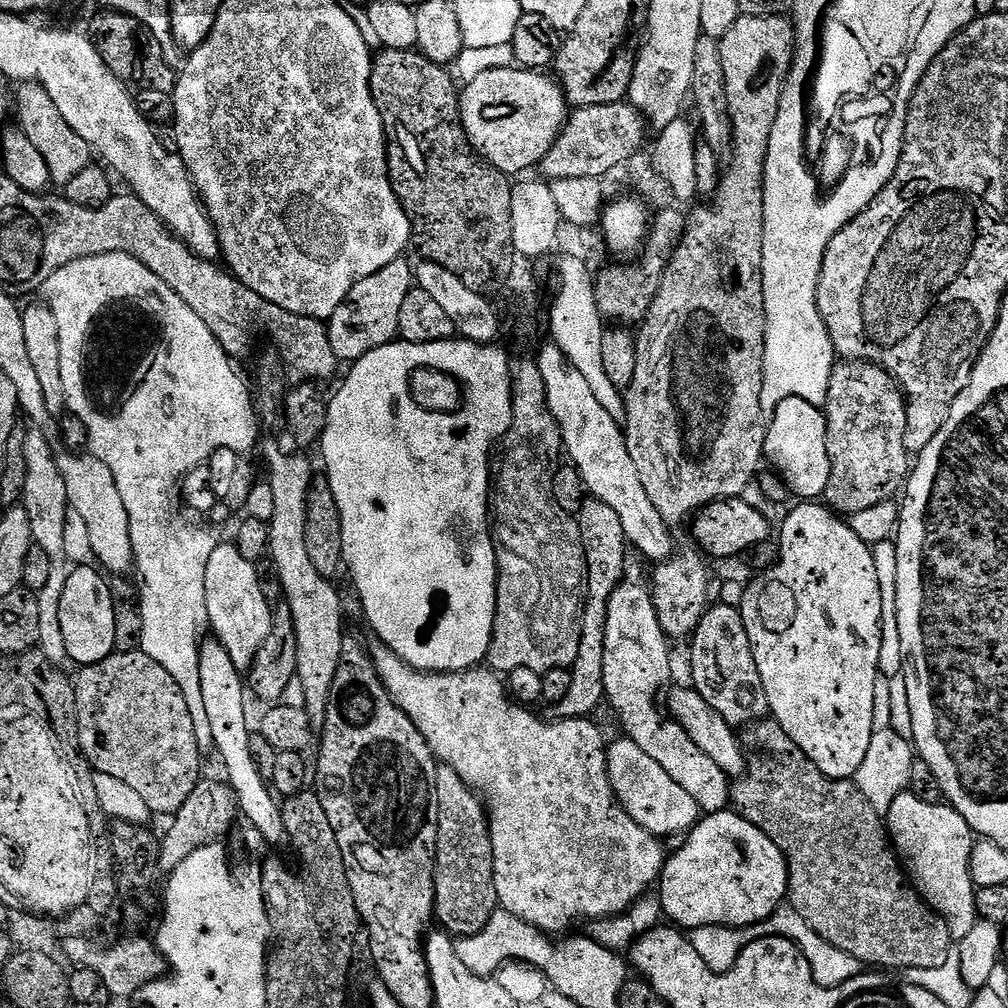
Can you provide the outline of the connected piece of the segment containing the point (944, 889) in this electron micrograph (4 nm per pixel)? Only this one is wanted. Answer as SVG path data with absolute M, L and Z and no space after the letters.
M908 790L900 792L888 807L886 832L891 847L914 884L916 879L915 887L924 903L942 917L949 933L961 935L964 930L961 923L968 908L970 912L974 898L974 886L969 880L966 865L967 856L974 850L974 844L968 841L970 830L960 816L943 803L931 804L910 793Z

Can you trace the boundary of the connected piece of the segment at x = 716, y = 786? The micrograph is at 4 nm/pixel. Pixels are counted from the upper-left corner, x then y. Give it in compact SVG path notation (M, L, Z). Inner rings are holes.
M621 583L608 599L608 608L602 621L602 682L604 700L616 711L620 724L624 727L623 735L634 741L638 750L646 754L661 769L673 784L692 801L701 813L723 812L730 804L730 784L712 764L704 764L705 753L701 752L684 734L684 728L673 719L664 720L656 709L656 695L660 692L660 683L664 680L664 667L668 664L668 648L658 614L654 610L651 591L640 584Z

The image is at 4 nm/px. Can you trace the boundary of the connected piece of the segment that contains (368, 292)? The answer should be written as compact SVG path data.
M404 262L388 264L378 274L370 274L370 278L362 278L350 290L350 294L334 310L334 314L329 316L326 321L327 344L330 346L333 357L337 361L348 360L355 362L360 360L370 350L380 348L383 344L393 343L396 331L396 315L402 306L402 298L410 290L410 268Z

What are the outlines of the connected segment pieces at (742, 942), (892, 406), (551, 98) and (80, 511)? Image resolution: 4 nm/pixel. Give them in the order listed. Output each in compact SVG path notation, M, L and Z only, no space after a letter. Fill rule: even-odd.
M787 904L776 908L774 914L769 917L768 924L752 924L750 927L744 928L722 928L719 926L715 928L693 928L690 932L690 941L693 950L704 965L711 972L719 974L732 969L732 963L750 941L756 941L760 937L771 935L771 933L786 937L797 946L805 963L809 966L813 980L824 988L841 987L850 978L863 973L863 964L858 962L852 955L848 955L844 951L838 950L837 947L831 946L820 935L814 933L814 930L810 930L806 922L799 917L798 912Z
M848 362L843 366L844 372L833 371L827 403L822 408L826 417L826 479L822 500L833 513L851 518L859 512L877 508L889 499L887 496L895 494L896 487L902 484L900 471L909 467L910 456L904 446L906 404L901 393L890 383L888 373L863 362Z
M519 66L486 70L486 74L478 74L474 82L463 85L459 93L458 116L460 112L460 120L458 119L458 124L466 140L466 135L468 135L469 142L467 140L467 143L471 151L488 167L496 169L505 177L516 176L519 172L526 171L527 168L535 169L566 122L564 93L551 75L548 75L549 77L544 75L548 74L540 70L525 70Z
M64 454L56 460L56 471L64 488L64 498L71 515L86 524L95 559L100 559L112 572L133 565L132 543L128 538L128 515L120 500L108 469L84 454Z

